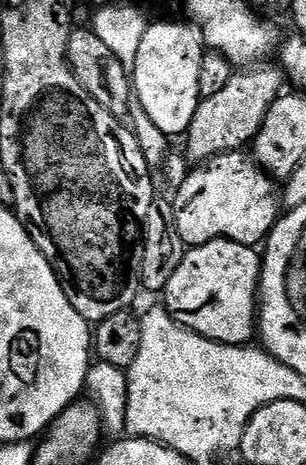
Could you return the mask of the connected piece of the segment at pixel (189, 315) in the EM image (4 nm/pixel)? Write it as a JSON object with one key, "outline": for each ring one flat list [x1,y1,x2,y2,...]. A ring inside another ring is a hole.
{"outline":[[212,239,198,247,186,250,179,269,171,281,167,281,163,292,163,306,172,315,176,323,182,323,187,329,199,333,217,343,226,343,240,347,248,344,255,335,255,320,259,315,259,284,263,259,256,246,248,243,236,243,230,239]]}

